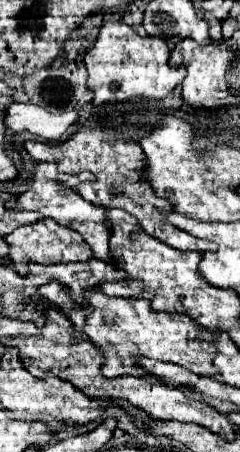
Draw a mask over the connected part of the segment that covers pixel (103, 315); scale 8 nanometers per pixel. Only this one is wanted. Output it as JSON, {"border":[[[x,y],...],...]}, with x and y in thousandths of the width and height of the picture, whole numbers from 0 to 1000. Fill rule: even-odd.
{"border":[[[196,626],[163,635],[163,648],[246,675],[263,697],[279,697],[321,732],[346,732],[371,741],[371,750],[429,772],[446,803],[429,808],[429,830],[471,838],[504,830],[588,830],[613,834],[621,825],[596,821],[571,808],[579,790],[621,790],[688,803],[729,803],[763,812],[804,812],[804,825],[904,834],[913,821],[888,808],[888,794],[904,785],[896,763],[846,754],[821,746],[838,719],[813,715],[779,697],[696,697],[696,692],[646,692],[629,688],[629,670],[596,670],[596,662],[471,662],[438,648],[404,644],[354,644],[363,662],[379,662],[371,679],[304,679],[296,657],[246,626]]]}

